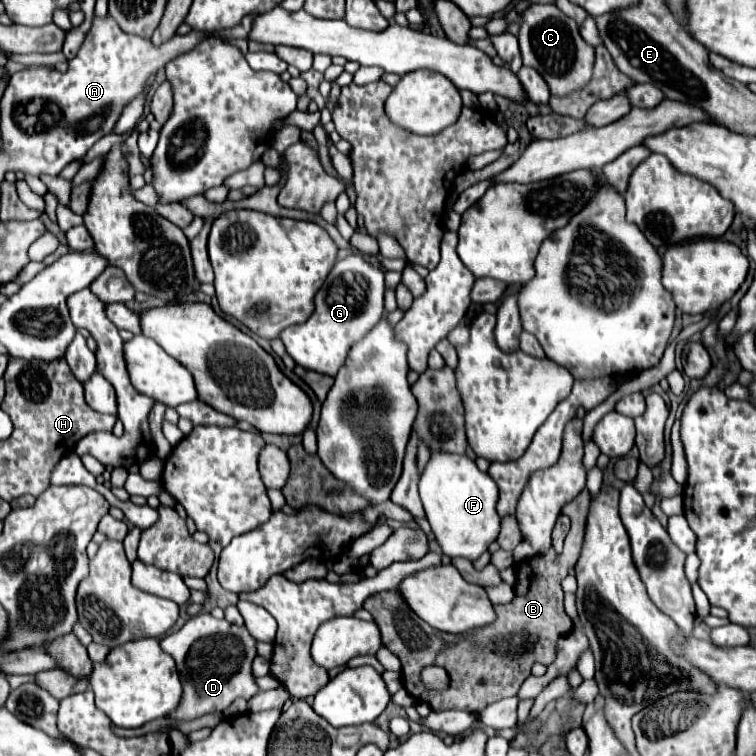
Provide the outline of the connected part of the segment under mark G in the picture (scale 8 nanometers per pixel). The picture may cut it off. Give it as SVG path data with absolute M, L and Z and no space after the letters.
M351 254L339 260L315 296L315 310L311 318L305 324L291 326L281 332L287 354L303 368L335 376L343 366L351 346L365 338L369 330L383 318L383 278L385 274L367 264L361 256Z

